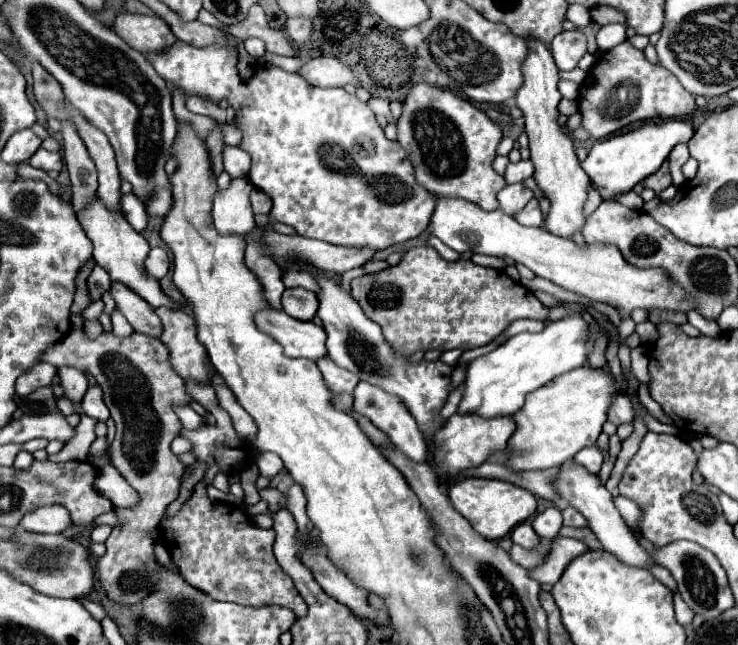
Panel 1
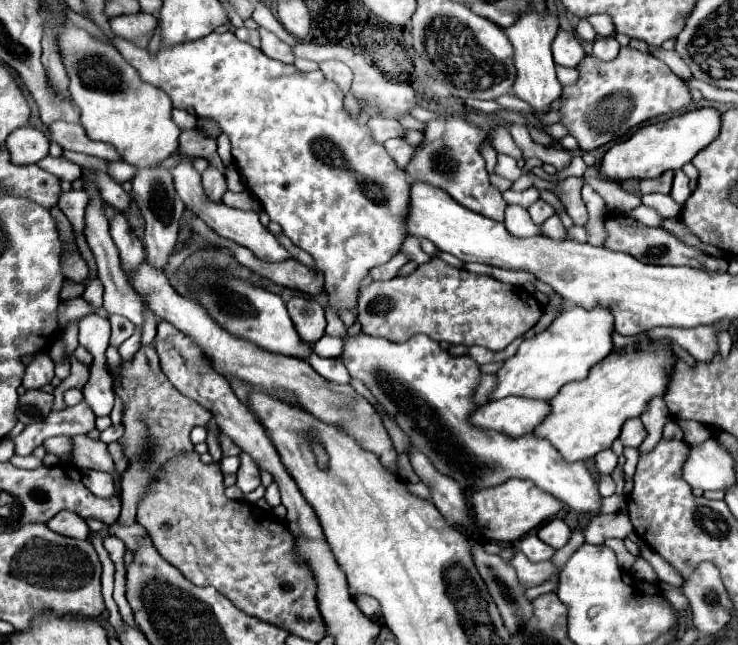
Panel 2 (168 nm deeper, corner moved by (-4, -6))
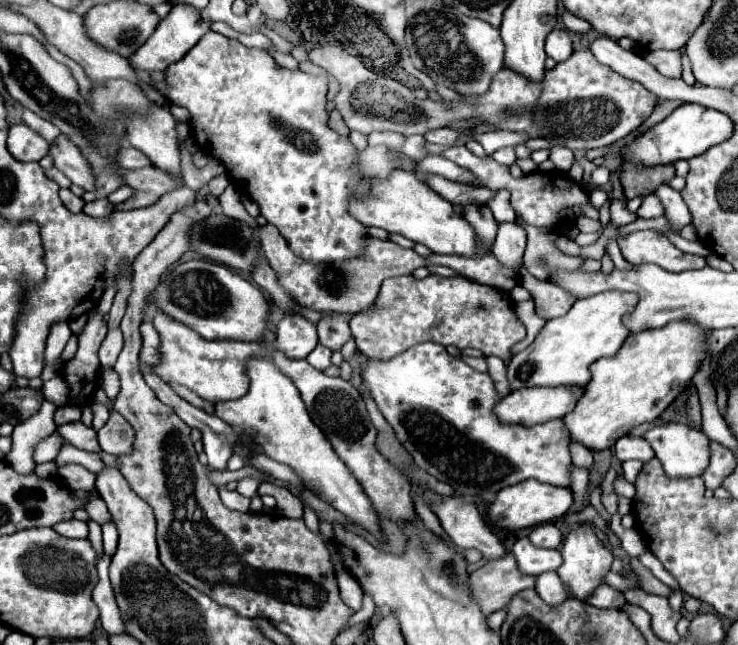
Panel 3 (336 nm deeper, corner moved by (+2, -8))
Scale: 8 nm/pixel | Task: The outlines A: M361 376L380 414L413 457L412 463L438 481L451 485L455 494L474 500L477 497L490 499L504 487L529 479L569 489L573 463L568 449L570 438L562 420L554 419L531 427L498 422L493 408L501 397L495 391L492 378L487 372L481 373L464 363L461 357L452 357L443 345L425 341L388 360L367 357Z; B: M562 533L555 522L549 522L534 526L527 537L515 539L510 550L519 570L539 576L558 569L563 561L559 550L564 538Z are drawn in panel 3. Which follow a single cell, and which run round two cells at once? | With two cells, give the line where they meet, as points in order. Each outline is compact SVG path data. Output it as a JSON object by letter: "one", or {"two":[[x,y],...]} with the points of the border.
{"A":"one","B":{"two":[[527,536],[536,546],[558,549]]}}

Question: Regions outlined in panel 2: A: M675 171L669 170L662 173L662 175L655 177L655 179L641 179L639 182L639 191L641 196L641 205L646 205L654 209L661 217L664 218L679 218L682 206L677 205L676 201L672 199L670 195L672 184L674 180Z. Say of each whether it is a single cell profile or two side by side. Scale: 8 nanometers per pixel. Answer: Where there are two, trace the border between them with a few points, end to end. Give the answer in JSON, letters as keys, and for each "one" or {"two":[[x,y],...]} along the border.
{"A":{"two":[[669,194],[650,192],[642,195]]}}

